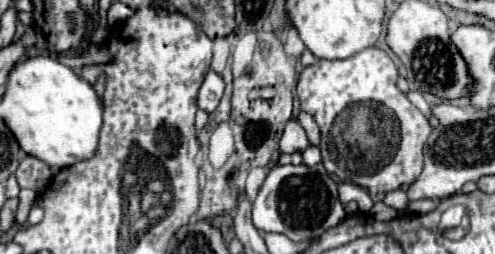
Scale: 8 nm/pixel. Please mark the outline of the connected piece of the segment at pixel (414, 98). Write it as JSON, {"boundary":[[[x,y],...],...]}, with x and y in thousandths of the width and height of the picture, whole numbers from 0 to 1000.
{"boundary":[[[826,358],[822,382],[826,382],[826,398],[830,398],[830,406],[867,469],[867,484],[879,500],[879,492],[883,492],[883,469],[879,469],[879,453],[871,445],[871,413],[855,390],[855,374],[851,374],[846,358]]]}

